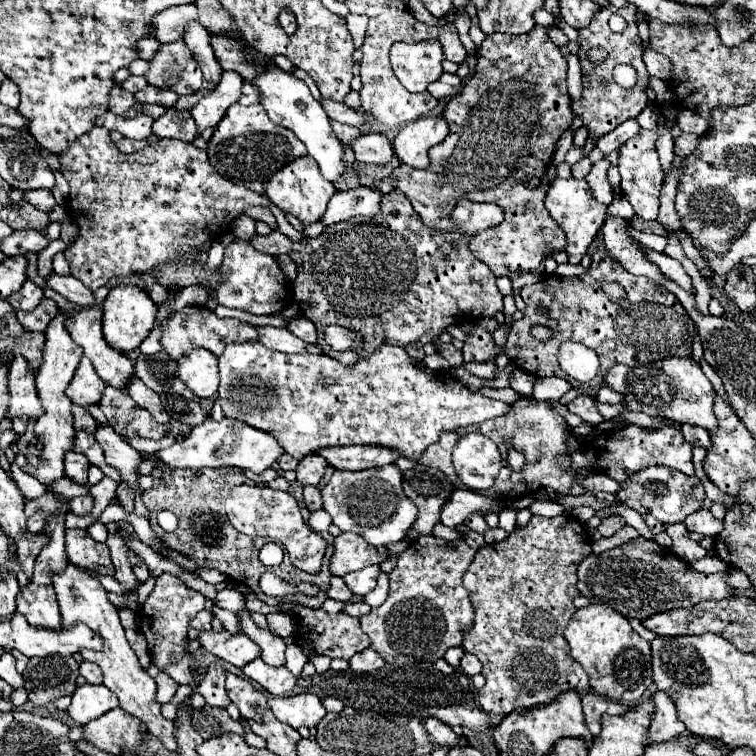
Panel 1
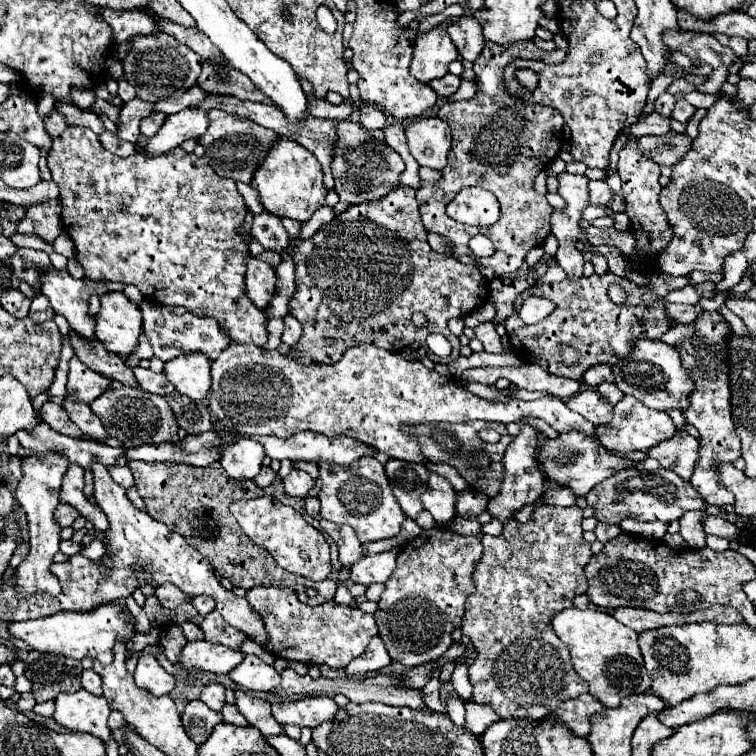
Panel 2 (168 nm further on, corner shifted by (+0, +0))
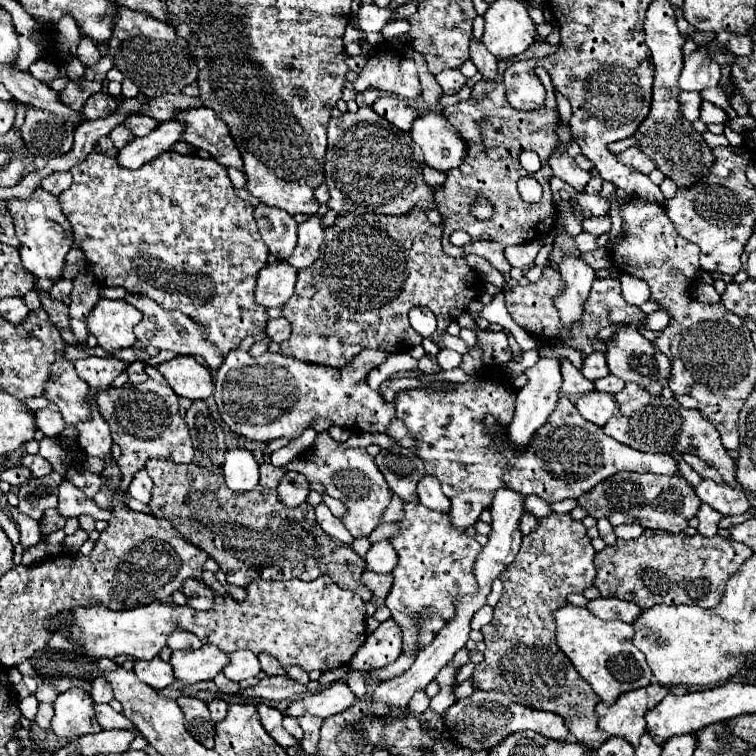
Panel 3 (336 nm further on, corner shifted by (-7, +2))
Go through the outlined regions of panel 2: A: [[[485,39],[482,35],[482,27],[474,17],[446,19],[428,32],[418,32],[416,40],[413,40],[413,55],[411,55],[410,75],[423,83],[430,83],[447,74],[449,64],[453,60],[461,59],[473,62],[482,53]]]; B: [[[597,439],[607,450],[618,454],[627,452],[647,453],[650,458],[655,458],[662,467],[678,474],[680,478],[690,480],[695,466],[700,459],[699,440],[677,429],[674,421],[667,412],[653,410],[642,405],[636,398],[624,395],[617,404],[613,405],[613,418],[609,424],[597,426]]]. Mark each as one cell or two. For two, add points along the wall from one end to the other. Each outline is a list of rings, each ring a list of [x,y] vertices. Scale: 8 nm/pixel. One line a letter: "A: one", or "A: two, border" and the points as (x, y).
A: two, border (453, 20), (446, 26), (446, 33), (459, 56)
B: two, border (678, 430), (671, 437), (659, 442), (646, 452)

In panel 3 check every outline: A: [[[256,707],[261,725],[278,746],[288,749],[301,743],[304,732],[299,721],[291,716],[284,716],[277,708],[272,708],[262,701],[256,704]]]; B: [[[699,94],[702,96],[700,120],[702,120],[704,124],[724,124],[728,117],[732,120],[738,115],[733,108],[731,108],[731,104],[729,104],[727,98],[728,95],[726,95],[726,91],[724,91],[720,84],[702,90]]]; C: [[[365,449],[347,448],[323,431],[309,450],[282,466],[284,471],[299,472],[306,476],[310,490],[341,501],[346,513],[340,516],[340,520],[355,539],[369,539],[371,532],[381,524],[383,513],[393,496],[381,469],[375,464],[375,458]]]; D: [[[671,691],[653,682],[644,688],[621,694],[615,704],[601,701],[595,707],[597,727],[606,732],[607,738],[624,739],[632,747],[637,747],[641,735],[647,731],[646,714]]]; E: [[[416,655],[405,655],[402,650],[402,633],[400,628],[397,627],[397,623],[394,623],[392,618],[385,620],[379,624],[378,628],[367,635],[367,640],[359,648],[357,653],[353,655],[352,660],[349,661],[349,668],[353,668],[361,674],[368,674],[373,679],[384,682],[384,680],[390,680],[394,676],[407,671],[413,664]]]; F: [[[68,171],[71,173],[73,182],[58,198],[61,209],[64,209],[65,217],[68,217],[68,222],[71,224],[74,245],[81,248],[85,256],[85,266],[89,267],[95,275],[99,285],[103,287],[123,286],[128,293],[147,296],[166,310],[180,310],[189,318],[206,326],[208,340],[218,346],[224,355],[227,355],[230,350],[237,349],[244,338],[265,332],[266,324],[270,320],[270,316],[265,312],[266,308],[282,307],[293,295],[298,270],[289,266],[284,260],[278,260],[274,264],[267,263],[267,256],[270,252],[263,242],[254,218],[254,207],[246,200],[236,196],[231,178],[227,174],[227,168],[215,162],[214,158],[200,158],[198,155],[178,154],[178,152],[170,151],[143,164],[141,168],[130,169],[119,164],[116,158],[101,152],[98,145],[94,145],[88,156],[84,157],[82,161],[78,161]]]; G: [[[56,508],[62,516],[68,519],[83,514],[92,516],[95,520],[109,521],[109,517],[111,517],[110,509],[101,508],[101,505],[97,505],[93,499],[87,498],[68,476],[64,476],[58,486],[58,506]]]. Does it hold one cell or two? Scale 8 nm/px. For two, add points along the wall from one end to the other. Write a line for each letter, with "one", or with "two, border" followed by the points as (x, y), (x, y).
A: two, border (284, 716), (282, 718), (282, 726), (297, 743)
B: two, border (702, 99), (715, 103), (727, 117)
C: one
D: one
E: two, border (402, 653), (391, 663), (387, 663), (370, 673)
F: two, border (268, 263), (257, 273), (253, 291), (254, 299), (265, 308)
G: one

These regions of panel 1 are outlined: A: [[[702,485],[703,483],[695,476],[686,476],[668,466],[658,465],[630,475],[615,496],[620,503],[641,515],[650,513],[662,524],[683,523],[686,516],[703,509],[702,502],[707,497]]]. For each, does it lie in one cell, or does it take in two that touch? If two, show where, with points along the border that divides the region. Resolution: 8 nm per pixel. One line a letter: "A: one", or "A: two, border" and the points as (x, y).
A: one

